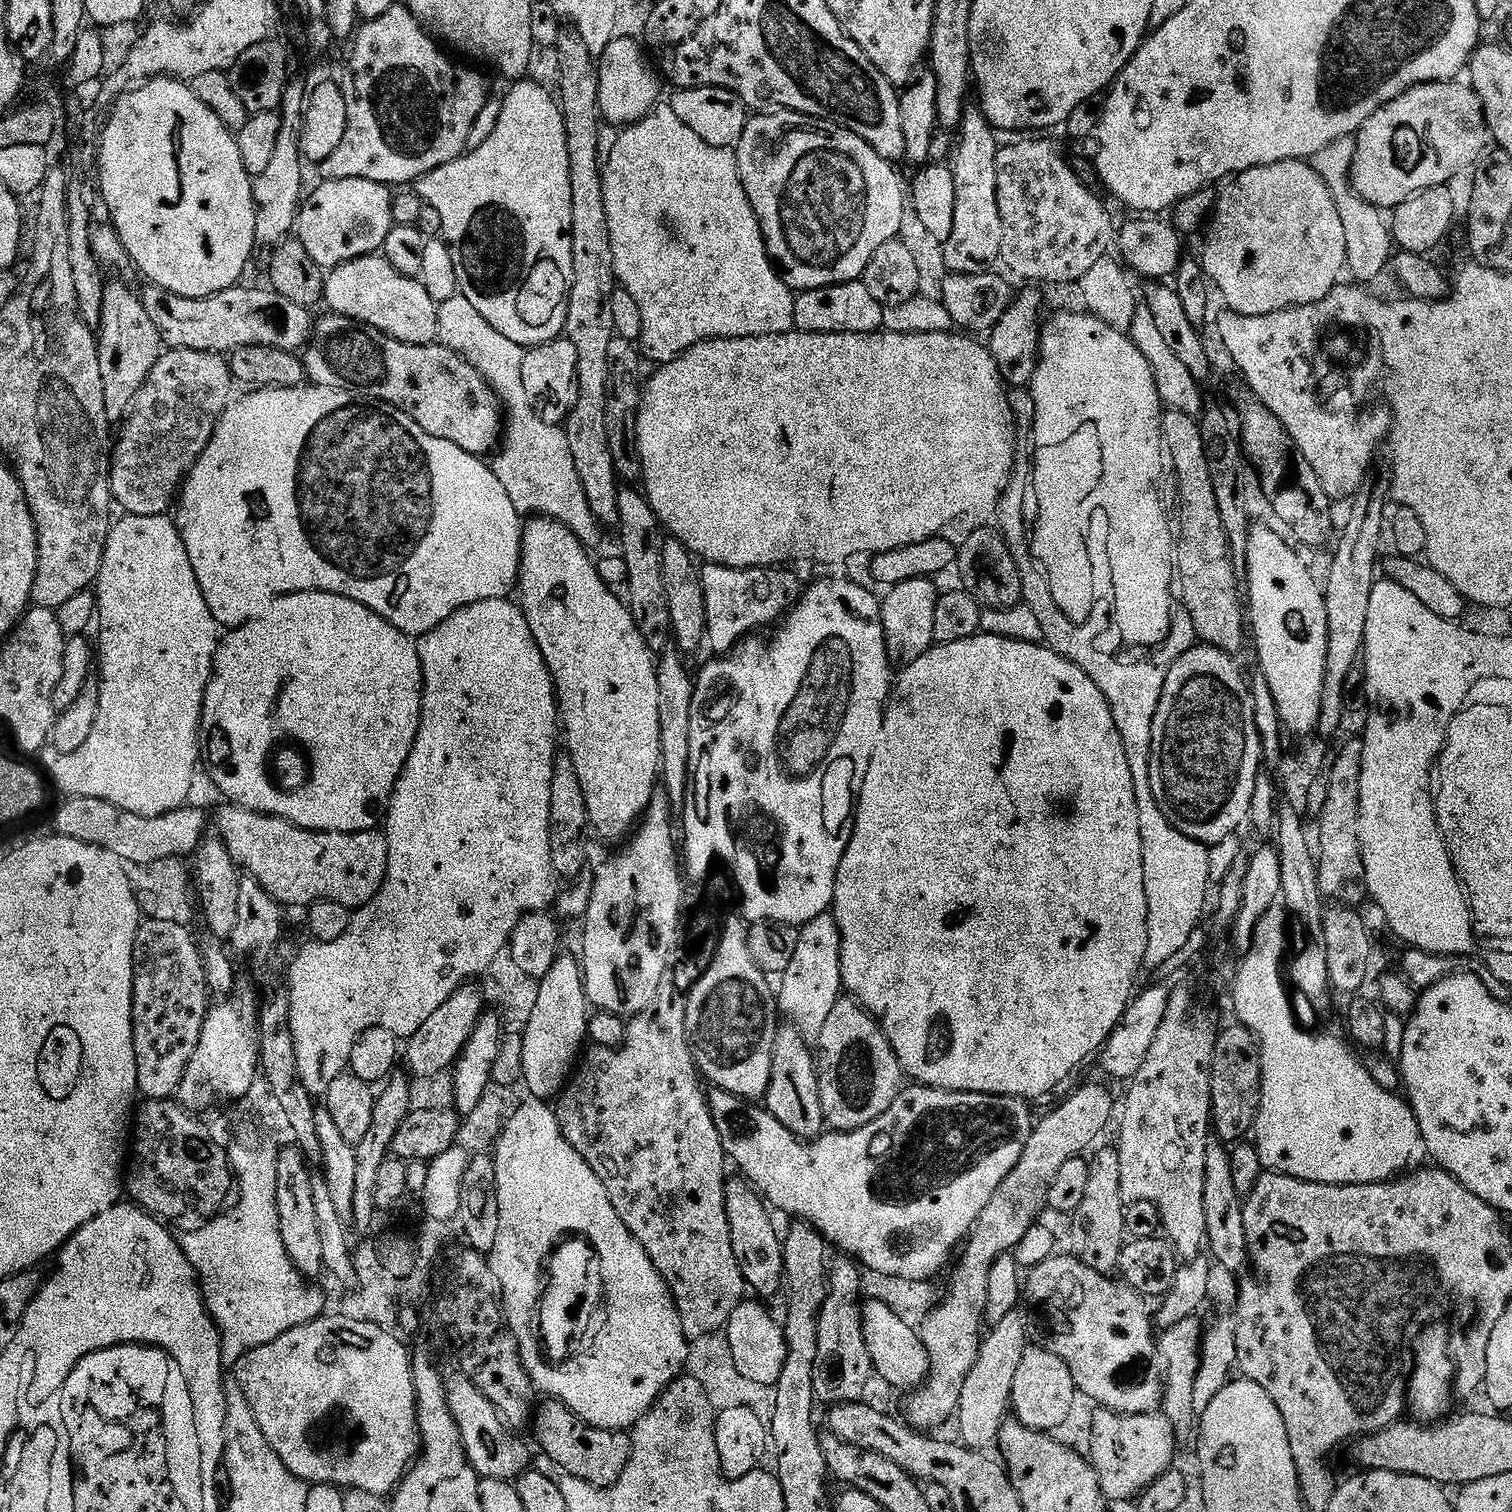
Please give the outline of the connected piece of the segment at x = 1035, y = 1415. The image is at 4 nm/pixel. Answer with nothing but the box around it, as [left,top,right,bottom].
[1010,1346,1077,1434]

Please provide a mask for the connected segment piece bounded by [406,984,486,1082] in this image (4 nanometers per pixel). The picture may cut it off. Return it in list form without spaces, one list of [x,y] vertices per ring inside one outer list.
[[[466,984],[457,987],[456,991],[451,993],[444,1004],[447,1012],[449,1025],[444,1018],[434,1018],[430,1024],[425,1026],[423,1031],[410,1037],[406,1044],[406,1060],[412,1067],[411,1075],[413,1077],[421,1076],[421,1081],[428,1081],[432,1076],[439,1072],[447,1072],[457,1062],[465,1048],[466,1042],[472,1036],[476,1029],[477,1022],[484,1014],[486,1002],[483,998],[483,991],[474,984]]]

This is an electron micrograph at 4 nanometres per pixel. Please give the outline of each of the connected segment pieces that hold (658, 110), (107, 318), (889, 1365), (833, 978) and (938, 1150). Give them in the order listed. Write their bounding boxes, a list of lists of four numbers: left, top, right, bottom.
[[602,106,796,366],[98,283,162,425],[861,1300,928,1390],[778,915,842,1034],[707,1087,1034,1281]]

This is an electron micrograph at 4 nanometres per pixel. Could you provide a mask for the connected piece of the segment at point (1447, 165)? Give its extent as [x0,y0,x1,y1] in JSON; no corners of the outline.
[1352,82,1490,210]

